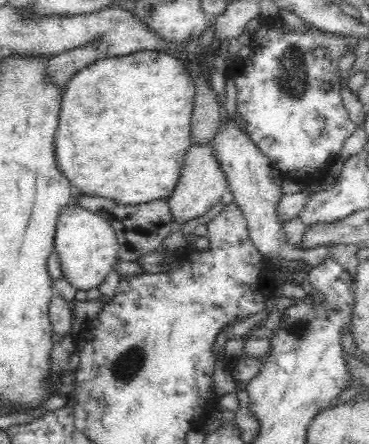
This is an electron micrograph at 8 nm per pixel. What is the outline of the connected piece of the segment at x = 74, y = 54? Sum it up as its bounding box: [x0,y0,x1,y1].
[47,37,101,86]

